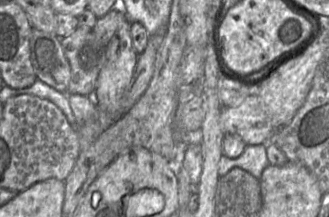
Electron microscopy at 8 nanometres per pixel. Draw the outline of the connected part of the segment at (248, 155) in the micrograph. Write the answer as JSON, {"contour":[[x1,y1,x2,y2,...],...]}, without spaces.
{"contour":[[267,144,246,145,243,153,236,158,221,155,218,164,219,176,225,175,234,167,239,167,259,180,263,170,269,165,266,147]]}

